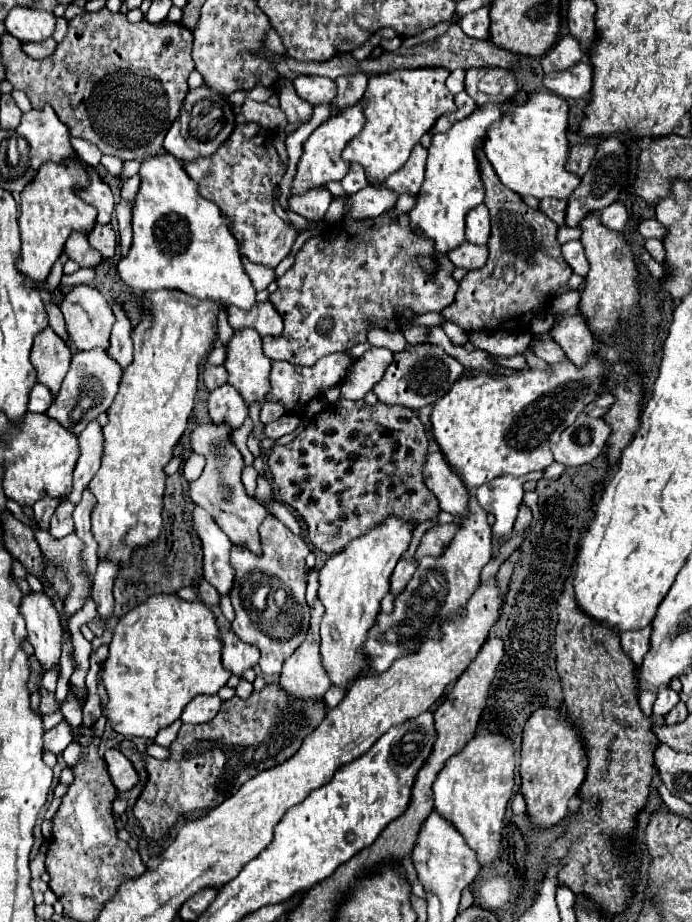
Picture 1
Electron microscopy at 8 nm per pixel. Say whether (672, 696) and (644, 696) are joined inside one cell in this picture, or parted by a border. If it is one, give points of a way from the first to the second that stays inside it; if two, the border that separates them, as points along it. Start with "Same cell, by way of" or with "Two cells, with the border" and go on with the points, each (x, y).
Two cells, with the border (655, 718), (653, 713), (653, 705), (656, 701), (656, 692)

